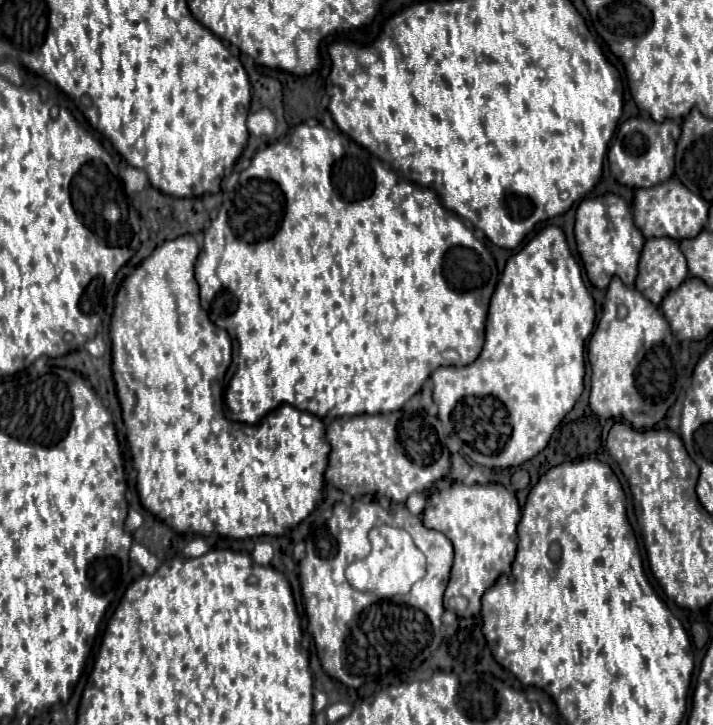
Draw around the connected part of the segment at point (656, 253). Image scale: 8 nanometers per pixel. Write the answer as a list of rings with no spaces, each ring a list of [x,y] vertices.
[[[652,237],[644,241],[634,287],[646,299],[660,305],[664,293],[680,285],[684,277],[688,277],[686,257],[682,255],[676,239]]]

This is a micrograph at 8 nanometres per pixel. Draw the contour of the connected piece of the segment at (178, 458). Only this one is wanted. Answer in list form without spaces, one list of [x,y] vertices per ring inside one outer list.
[[[182,235],[182,237],[176,237],[172,241],[164,241],[162,245],[158,245],[120,285],[118,285],[118,291],[114,295],[114,317],[112,317],[112,323],[110,323],[110,339],[112,339],[112,373],[114,373],[114,383],[116,383],[116,393],[118,393],[118,399],[120,399],[120,407],[122,407],[122,419],[124,419],[124,425],[126,425],[126,437],[128,437],[128,445],[130,445],[130,451],[132,451],[132,465],[134,469],[138,471],[138,495],[140,495],[140,501],[142,505],[152,511],[154,515],[158,515],[164,523],[168,523],[174,531],[178,533],[186,533],[186,531],[194,531],[194,533],[218,533],[218,535],[224,535],[224,537],[232,537],[232,539],[246,539],[246,537],[258,537],[258,535],[284,535],[286,531],[290,531],[292,527],[296,527],[302,519],[306,519],[314,507],[322,501],[322,487],[324,487],[324,471],[326,471],[326,457],[328,457],[328,441],[324,437],[324,423],[308,413],[308,411],[300,411],[288,403],[280,405],[278,409],[270,411],[260,423],[256,425],[248,425],[248,423],[238,423],[238,421],[230,421],[224,417],[222,413],[222,393],[224,393],[224,376],[228,365],[230,365],[230,359],[232,359],[232,343],[230,343],[230,337],[224,329],[216,327],[210,319],[208,319],[208,313],[200,307],[200,297],[198,297],[198,285],[196,285],[196,279],[194,279],[194,263],[196,263],[196,257],[198,257],[198,243],[194,239],[194,235]]]

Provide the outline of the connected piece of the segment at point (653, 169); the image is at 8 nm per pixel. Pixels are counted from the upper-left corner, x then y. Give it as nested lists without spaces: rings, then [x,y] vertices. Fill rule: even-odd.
[[[630,117],[616,129],[610,149],[608,149],[608,167],[612,177],[634,189],[638,187],[652,187],[660,181],[666,181],[674,173],[674,145],[676,137],[680,137],[680,121],[678,119],[664,119],[656,123],[652,119]]]

